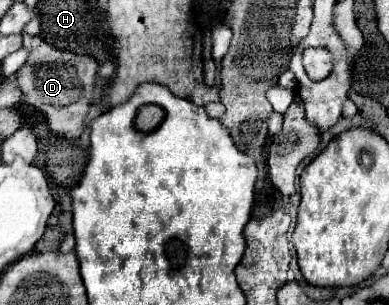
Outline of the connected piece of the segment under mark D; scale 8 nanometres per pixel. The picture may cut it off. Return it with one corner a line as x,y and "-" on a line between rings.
23,31
22,37
22,47
30,51
26,63
16,73
16,85
22,89
22,103
46,115
50,133
56,137
66,137
68,141
76,141
84,131
84,117
88,113
98,63
90,55
60,51
48,45
41,35
30,37

